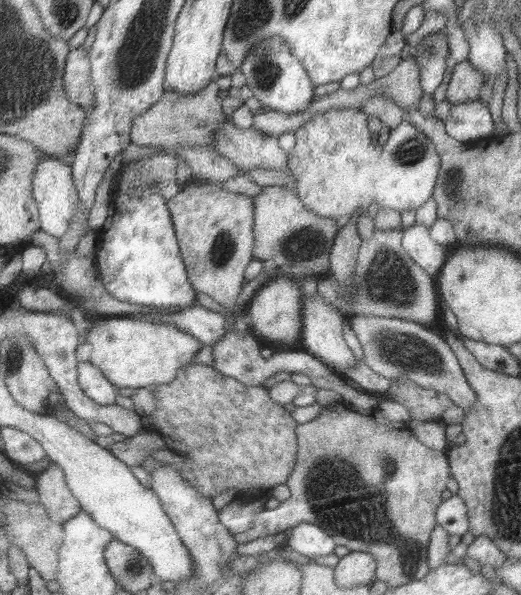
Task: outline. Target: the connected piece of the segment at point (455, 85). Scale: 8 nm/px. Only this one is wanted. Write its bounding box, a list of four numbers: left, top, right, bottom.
[445,60,487,105]

